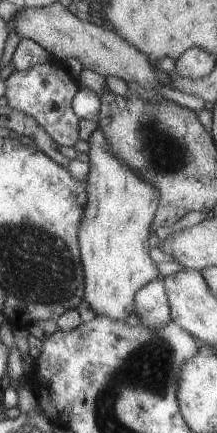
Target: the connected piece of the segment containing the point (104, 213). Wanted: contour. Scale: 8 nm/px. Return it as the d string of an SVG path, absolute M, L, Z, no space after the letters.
M101 127L91 133L88 145L87 203L78 229L85 275L83 299L96 316L105 315L111 321L125 322L134 313L137 292L160 274L149 256L149 238L159 207L159 189L143 181L135 169L115 157Z

